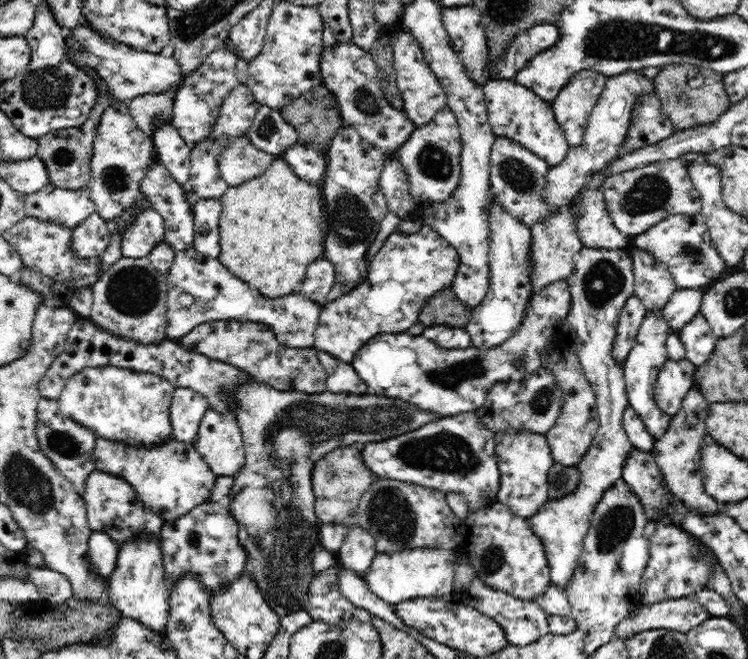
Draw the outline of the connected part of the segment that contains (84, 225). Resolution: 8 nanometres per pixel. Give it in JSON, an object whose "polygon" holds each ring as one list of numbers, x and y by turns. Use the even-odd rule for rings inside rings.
{"polygon":[[94,211,72,229,71,249,78,258,99,257,111,239,110,223]]}

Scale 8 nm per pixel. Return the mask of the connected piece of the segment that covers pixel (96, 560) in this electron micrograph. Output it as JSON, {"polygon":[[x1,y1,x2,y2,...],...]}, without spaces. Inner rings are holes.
{"polygon":[[92,534,89,539,89,559,91,570,108,584,110,574,114,572,120,546,109,535]]}

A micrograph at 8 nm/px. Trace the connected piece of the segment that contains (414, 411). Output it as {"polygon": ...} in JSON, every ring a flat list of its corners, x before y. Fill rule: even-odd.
{"polygon":[[244,382,238,388,226,388,224,397,230,399,230,414,236,417,246,443,246,458,242,471,232,478,236,494,231,500,230,512,238,521,239,542,246,550,248,560,244,572,258,583,269,606,282,618,304,610,308,586,318,572,337,563,336,556,320,548,319,530,323,523,315,512,313,468,318,459,332,450,346,445,382,442,409,433,440,416,398,398,367,394,322,392,306,394,297,390,276,390,262,382],[318,546,319,551,314,551]]}

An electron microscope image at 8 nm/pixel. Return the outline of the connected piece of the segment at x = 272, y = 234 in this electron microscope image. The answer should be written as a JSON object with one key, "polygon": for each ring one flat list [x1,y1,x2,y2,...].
{"polygon":[[276,156,260,176,237,187,229,186,220,200,222,212,218,222,219,262,236,277,258,289,258,292,268,298,278,298,299,290,309,265,324,254,322,184,311,183,298,177,286,159]]}

